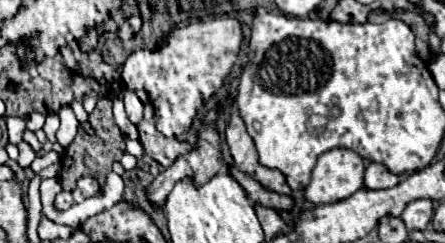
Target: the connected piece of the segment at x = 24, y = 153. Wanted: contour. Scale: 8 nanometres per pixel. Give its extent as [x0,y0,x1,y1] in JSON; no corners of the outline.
[17,141,35,167]

